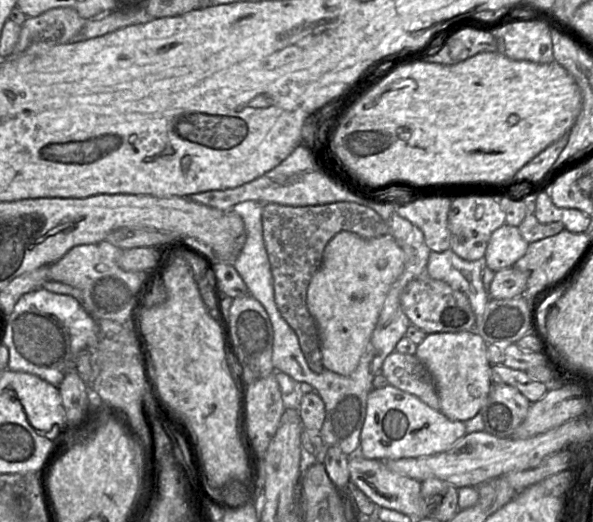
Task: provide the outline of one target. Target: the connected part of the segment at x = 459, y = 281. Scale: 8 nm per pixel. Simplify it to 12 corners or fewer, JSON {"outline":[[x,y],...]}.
{"outline":[[431,251],[426,274],[463,292],[476,318],[489,302],[485,257]]}

